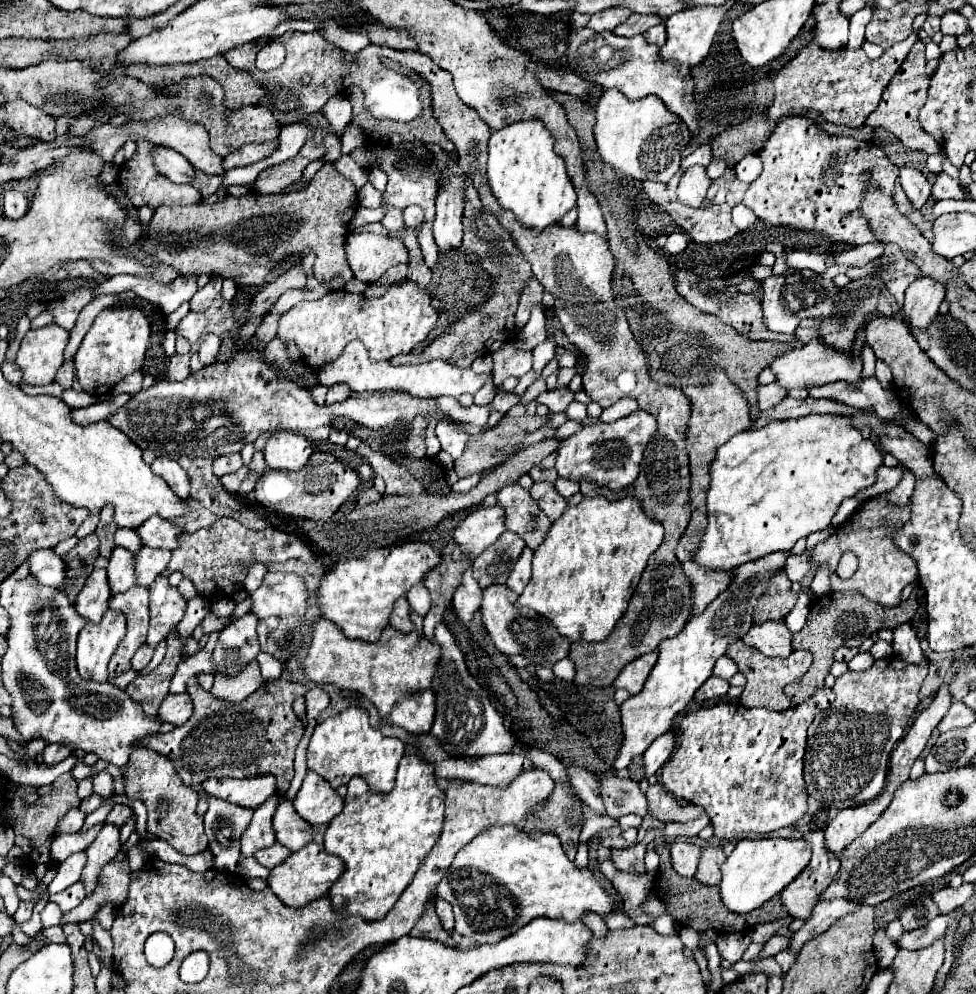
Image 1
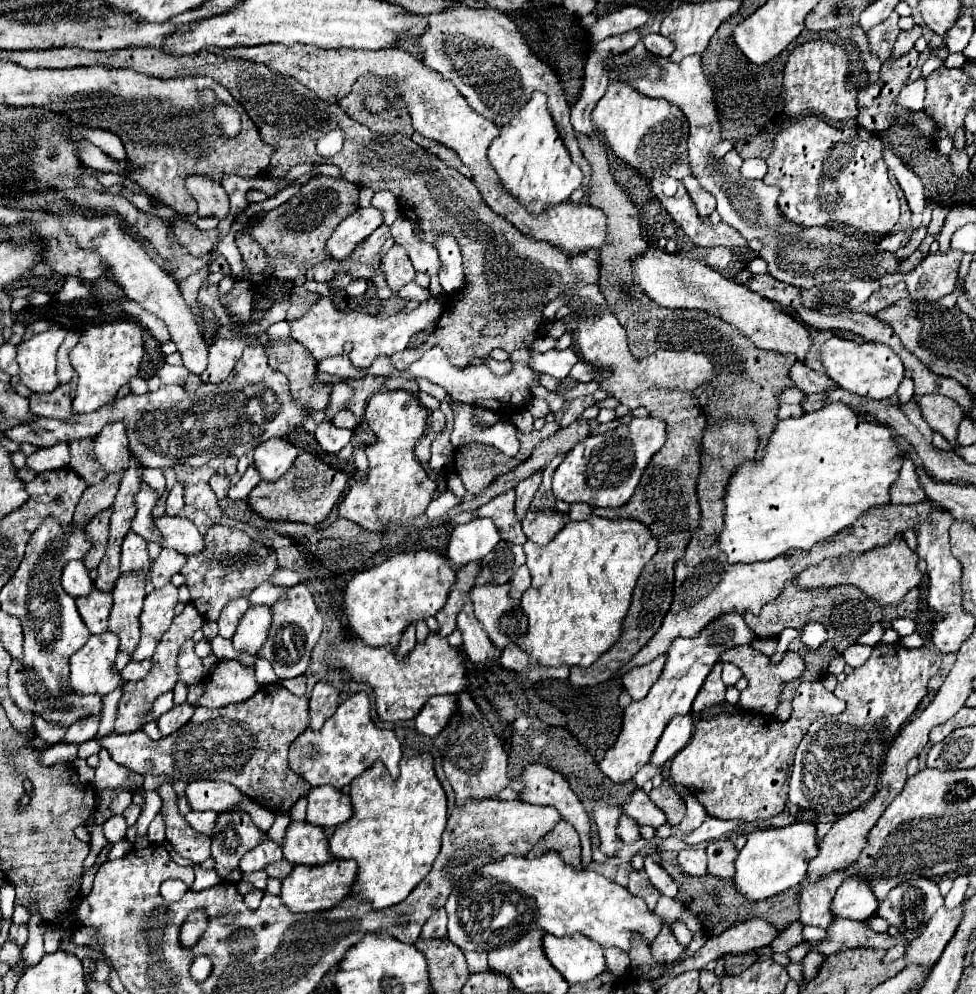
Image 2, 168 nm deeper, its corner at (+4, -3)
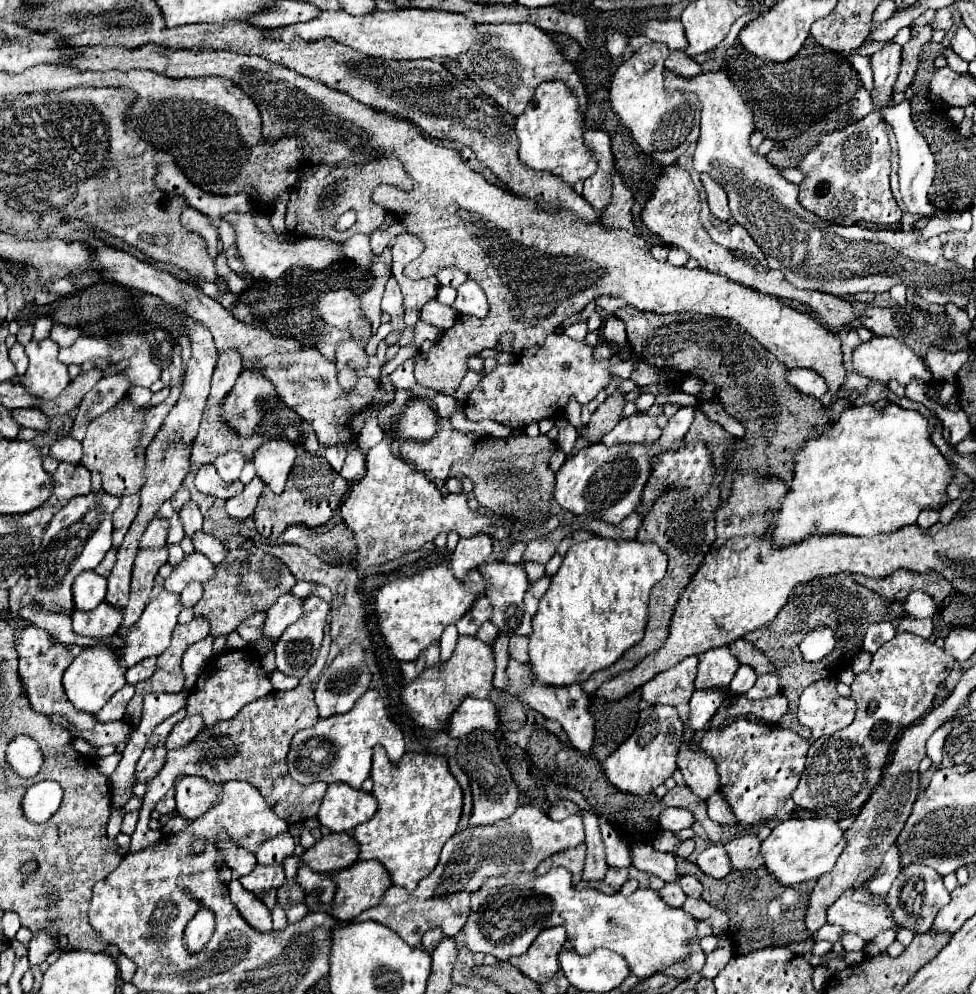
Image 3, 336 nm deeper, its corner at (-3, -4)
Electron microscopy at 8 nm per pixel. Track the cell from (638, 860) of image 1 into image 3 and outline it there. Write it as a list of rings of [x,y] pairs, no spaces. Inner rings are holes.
[[[665,883],[659,889],[659,895],[669,907],[681,907],[683,901],[685,901],[685,893],[681,891],[681,887],[677,883]]]

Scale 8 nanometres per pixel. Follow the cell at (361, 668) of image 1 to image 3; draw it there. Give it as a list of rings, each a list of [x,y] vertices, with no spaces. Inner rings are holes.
[[[459,637],[453,655],[447,661],[439,661],[435,667],[425,667],[421,675],[401,685],[401,701],[407,715],[421,727],[443,731],[447,719],[465,697],[485,699],[493,687],[495,661],[491,649],[477,637]]]

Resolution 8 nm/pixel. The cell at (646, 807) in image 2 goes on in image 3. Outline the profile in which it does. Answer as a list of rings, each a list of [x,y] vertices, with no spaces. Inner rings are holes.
[[[667,807],[661,815],[659,815],[659,827],[665,829],[665,831],[679,831],[679,829],[687,829],[691,827],[695,821],[693,821],[693,815],[685,809],[673,809],[673,807]]]

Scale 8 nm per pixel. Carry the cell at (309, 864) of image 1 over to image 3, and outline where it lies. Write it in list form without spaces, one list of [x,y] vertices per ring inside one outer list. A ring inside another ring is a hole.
[[[357,861],[357,863],[353,863],[351,867],[347,867],[339,873],[331,873],[329,877],[335,883],[333,901],[319,905],[321,891],[311,891],[311,893],[305,895],[305,903],[307,903],[309,911],[323,911],[323,913],[327,913],[335,919],[343,919],[343,921],[357,917],[361,911],[365,911],[369,907],[375,907],[379,903],[379,899],[383,897],[383,893],[391,887],[391,881],[389,881],[389,875],[385,873],[385,867],[377,861]]]

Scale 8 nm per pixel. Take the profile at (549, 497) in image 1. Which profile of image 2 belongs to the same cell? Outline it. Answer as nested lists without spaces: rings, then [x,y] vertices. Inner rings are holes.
[[[530,510],[522,522],[522,530],[530,542],[544,546],[562,530],[562,514],[552,510]]]

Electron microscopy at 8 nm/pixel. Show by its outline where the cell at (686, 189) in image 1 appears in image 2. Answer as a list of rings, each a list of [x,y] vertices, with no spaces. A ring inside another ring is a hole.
[[[686,176],[682,180],[682,184],[686,186],[688,194],[692,196],[692,200],[694,200],[700,216],[710,216],[716,210],[716,198],[708,190],[700,188],[700,184],[698,184],[698,180],[694,176]]]

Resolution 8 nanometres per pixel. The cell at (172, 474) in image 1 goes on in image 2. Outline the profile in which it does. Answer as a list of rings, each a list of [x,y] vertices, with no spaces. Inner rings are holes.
[[[176,484],[168,494],[166,516],[178,516],[182,508],[184,508],[184,488],[182,488],[182,484]]]

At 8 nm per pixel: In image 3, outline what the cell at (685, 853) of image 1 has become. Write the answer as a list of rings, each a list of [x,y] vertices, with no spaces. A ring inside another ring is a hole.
[[[711,845],[705,851],[701,851],[695,859],[695,865],[699,865],[699,869],[705,875],[711,875],[715,879],[725,877],[727,873],[731,873],[731,865],[729,865],[729,857],[725,853],[725,849],[721,845]]]

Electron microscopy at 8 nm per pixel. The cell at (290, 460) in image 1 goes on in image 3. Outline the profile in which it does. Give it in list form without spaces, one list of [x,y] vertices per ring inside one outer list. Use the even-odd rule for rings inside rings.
[[[271,439],[255,451],[253,463],[255,463],[257,475],[275,493],[281,493],[295,457],[297,457],[297,451],[295,451],[293,443],[289,443],[285,439]]]

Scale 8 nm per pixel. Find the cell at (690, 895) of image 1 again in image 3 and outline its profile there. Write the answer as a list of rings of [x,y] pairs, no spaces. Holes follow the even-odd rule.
[[[765,867],[753,871],[731,871],[723,879],[713,879],[705,873],[695,873],[703,885],[703,899],[729,915],[729,939],[735,953],[747,953],[761,947],[787,947],[789,951],[803,955],[813,947],[811,935],[805,927],[805,911],[815,881],[805,881],[795,887],[781,887],[769,877]],[[783,889],[783,891],[781,891]]]

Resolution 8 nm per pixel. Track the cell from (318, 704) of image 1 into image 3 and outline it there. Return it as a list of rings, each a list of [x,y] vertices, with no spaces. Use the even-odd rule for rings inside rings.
[[[351,645],[351,647],[343,649],[331,661],[331,665],[321,673],[319,683],[315,687],[315,703],[319,707],[319,717],[329,719],[333,715],[347,713],[353,707],[353,703],[369,689],[369,681],[371,681],[371,675],[369,675],[369,671],[365,667],[363,649],[359,645]]]

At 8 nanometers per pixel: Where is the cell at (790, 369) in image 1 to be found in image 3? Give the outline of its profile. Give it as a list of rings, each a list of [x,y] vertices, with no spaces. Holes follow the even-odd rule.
[[[873,337],[867,343],[861,343],[859,347],[855,347],[851,363],[855,367],[855,371],[867,379],[871,379],[873,383],[879,383],[881,387],[887,387],[893,379],[899,385],[907,385],[911,379],[921,379],[921,381],[929,381],[931,379],[931,371],[927,369],[927,363],[921,361],[905,343],[901,343],[899,339],[881,339],[881,337]]]

